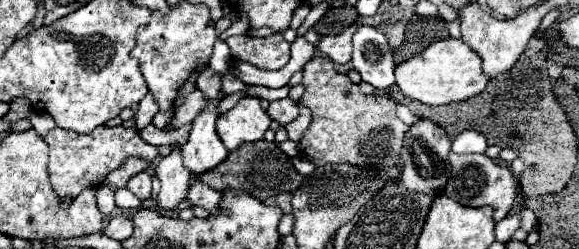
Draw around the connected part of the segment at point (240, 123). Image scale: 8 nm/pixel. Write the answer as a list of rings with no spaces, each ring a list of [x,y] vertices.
[[[245,95],[239,99],[239,103],[233,109],[219,115],[217,133],[223,145],[229,151],[233,151],[241,143],[263,139],[269,125],[271,125],[271,117],[259,105],[259,97]]]

